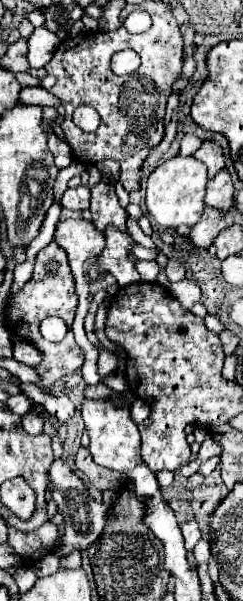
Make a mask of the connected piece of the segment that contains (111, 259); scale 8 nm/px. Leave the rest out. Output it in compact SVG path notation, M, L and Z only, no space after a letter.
M115 226L105 228L105 240L107 246L98 258L98 265L107 273L110 273L123 287L131 282L139 280L139 272L135 268L137 258L133 257L133 238L127 232L117 230Z

